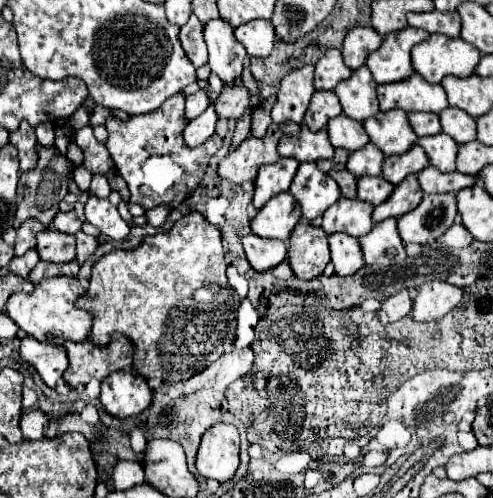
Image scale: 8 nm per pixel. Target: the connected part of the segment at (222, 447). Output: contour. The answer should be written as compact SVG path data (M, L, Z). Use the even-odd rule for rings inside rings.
M214 424L204 436L196 458L196 470L200 476L228 482L238 470L240 436L230 424Z

